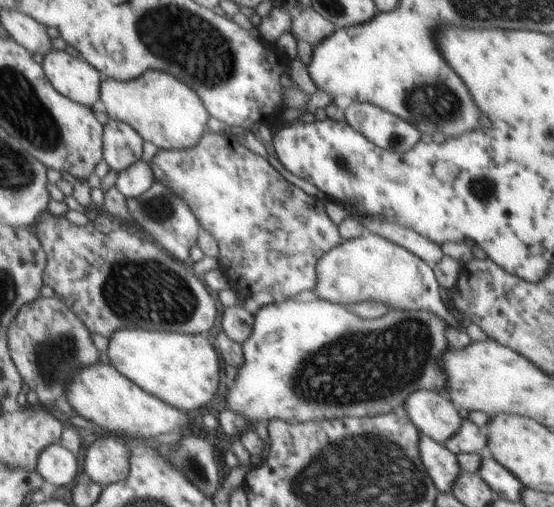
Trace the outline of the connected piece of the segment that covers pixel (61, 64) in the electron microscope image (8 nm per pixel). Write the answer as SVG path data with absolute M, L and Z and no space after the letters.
M53 49L43 57L42 65L59 93L90 108L99 106L104 77L85 58Z

